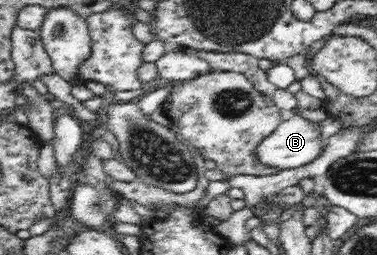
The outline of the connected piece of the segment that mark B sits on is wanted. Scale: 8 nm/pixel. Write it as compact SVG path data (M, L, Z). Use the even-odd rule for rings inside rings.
M298 114L287 121L281 121L276 129L262 139L262 143L254 148L254 160L266 167L274 167L274 170L297 169L297 167L311 163L320 155L327 146L327 141L319 138L317 124L300 118Z

